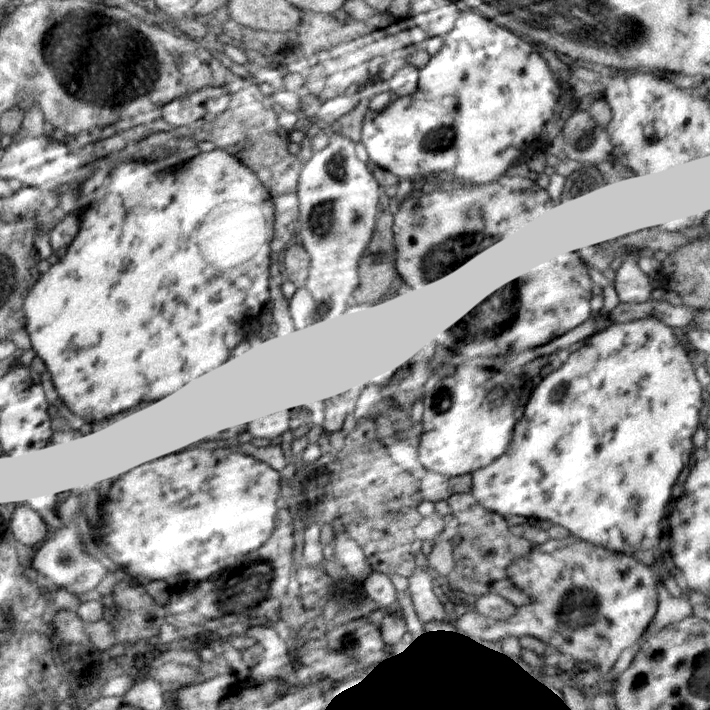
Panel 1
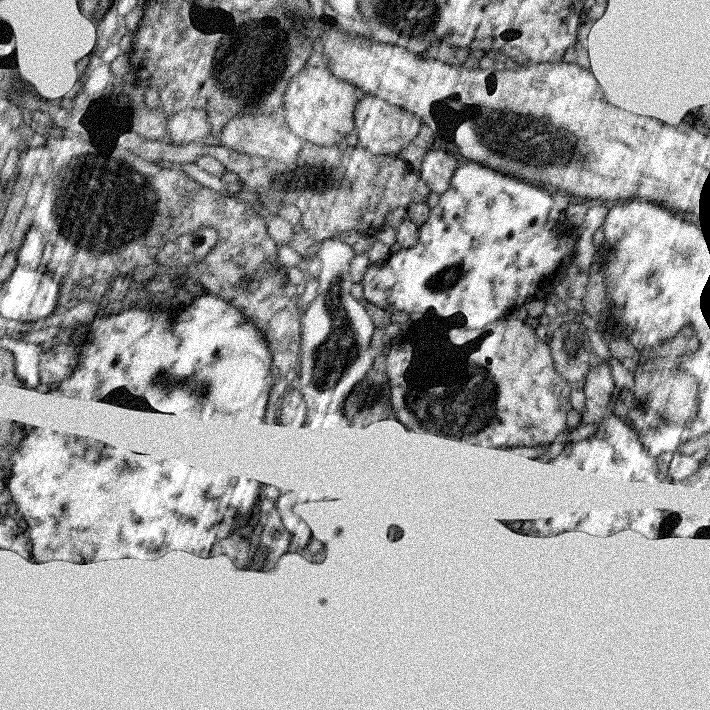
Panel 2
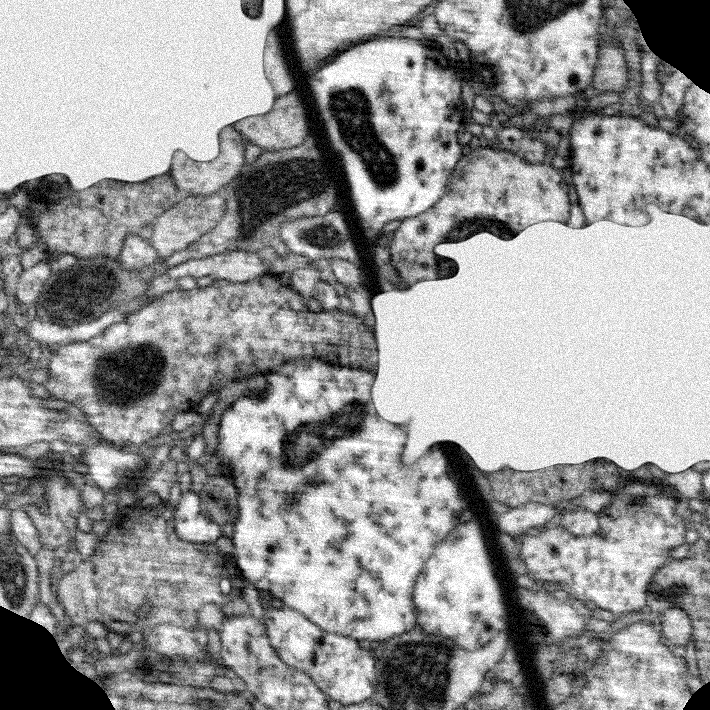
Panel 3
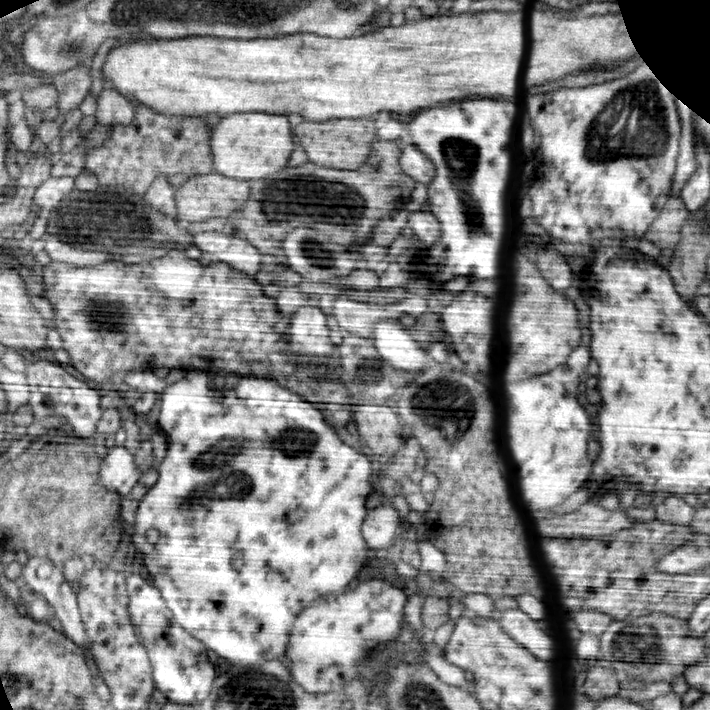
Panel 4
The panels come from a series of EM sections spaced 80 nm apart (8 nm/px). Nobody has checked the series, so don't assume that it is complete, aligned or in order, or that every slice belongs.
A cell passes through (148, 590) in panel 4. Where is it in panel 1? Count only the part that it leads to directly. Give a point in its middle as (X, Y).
(16, 403)

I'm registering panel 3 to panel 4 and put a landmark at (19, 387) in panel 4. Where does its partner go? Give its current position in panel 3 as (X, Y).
(71, 476)

